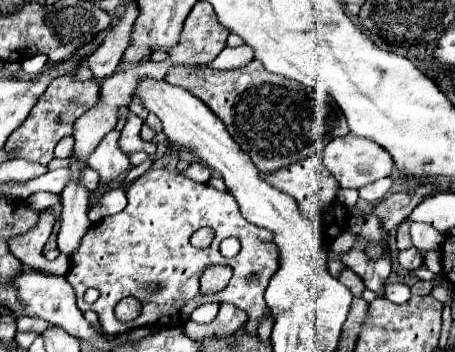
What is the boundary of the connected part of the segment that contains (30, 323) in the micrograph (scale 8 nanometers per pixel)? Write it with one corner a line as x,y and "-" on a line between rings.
22,317
16,320
17,330
21,332
38,332
42,334
44,328
48,326
48,322
36,317

